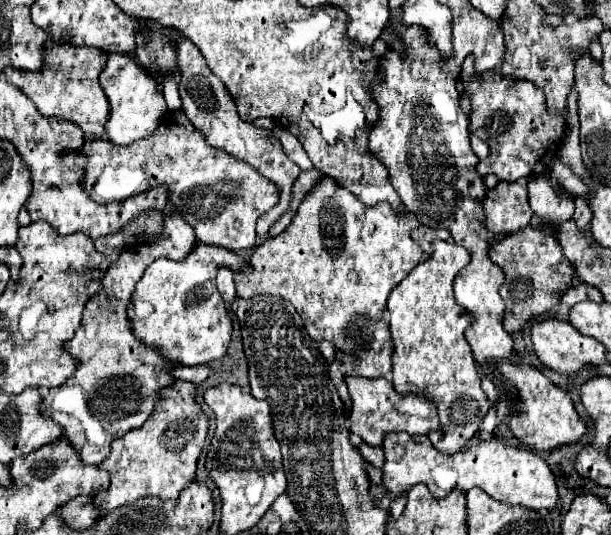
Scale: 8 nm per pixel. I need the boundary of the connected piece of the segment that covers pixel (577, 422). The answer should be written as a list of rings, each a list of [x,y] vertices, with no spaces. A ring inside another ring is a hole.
[[[512,362],[502,364],[496,370],[508,378],[508,384],[520,396],[520,414],[510,420],[510,430],[522,442],[522,446],[528,446],[536,452],[546,452],[564,444],[576,444],[588,432],[586,422],[578,416],[572,404],[572,398],[560,386],[550,382],[540,370]]]

